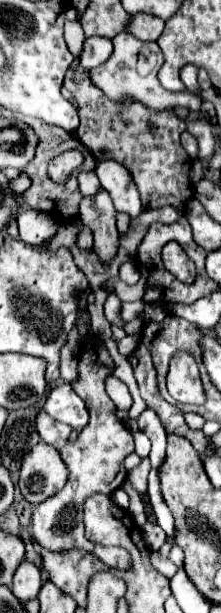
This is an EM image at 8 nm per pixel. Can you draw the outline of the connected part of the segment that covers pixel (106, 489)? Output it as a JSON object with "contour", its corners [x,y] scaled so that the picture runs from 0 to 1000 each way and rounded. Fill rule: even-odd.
{"contour":[[[439,550],[394,553],[385,569],[357,579],[348,605],[357,605],[357,615],[348,615],[348,622],[321,625],[321,631],[394,657],[412,684],[403,684],[403,693],[357,706],[348,719],[294,723],[267,736],[312,765],[303,791],[285,794],[285,801],[267,801],[258,808],[240,808],[213,817],[195,817],[186,824],[167,824],[167,830],[149,837],[149,886],[195,896],[249,899],[249,902],[276,902],[303,896],[421,899],[430,889],[385,879],[376,821],[385,821],[394,808],[430,808],[430,804],[493,808],[520,798],[538,798],[575,778],[557,749],[584,739],[602,739],[602,710],[566,697],[566,690],[538,687],[529,664],[475,638],[475,618],[493,612],[511,612],[520,592],[511,592],[466,556],[448,556]]]}

